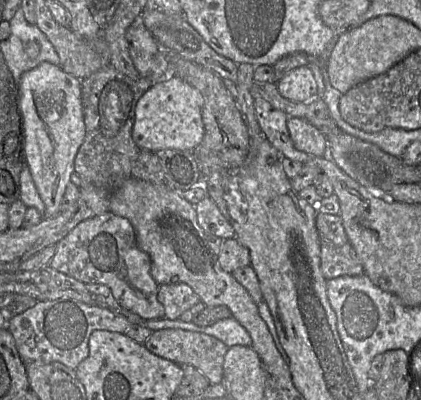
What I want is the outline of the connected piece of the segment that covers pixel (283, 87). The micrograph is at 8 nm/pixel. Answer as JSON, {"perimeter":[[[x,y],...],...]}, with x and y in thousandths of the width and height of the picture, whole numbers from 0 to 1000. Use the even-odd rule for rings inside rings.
{"perimeter":[[[734,165],[691,175],[658,208],[663,233],[701,255],[732,255],[753,243],[753,208]]]}

